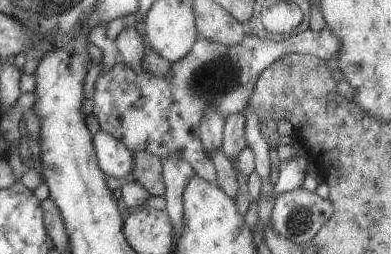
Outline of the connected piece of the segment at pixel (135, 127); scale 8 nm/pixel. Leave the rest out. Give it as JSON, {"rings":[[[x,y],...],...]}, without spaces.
{"rings":[[[327,25],[318,32],[308,28],[282,41],[260,39],[247,33],[239,44],[232,47],[226,47],[199,37],[193,43],[191,50],[180,61],[170,63],[171,70],[168,76],[152,75],[149,72],[145,72],[145,70],[143,73],[137,74],[118,59],[107,74],[98,76],[94,82],[92,114],[98,120],[100,129],[103,132],[114,136],[132,153],[145,151],[162,159],[170,152],[176,152],[180,154],[181,160],[185,160],[191,165],[195,175],[200,176],[212,185],[217,185],[215,167],[202,147],[198,133],[203,109],[205,107],[213,107],[224,118],[228,114],[241,112],[248,104],[248,98],[251,96],[259,73],[281,55],[289,53],[313,55],[327,61],[329,58],[338,56],[340,44]]]}

